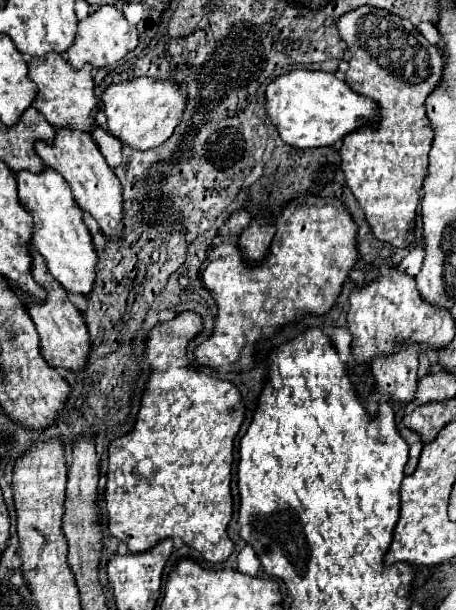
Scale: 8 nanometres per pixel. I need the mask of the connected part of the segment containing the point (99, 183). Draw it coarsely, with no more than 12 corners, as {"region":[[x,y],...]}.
{"region":[[89,133],[35,141],[77,205],[123,235],[121,185]]}

